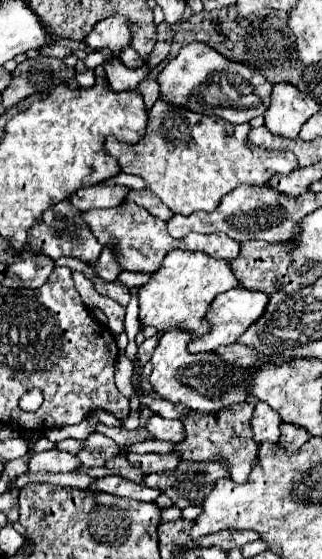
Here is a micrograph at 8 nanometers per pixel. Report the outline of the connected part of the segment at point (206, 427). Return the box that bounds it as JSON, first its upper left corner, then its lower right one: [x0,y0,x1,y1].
[140,394,259,483]

